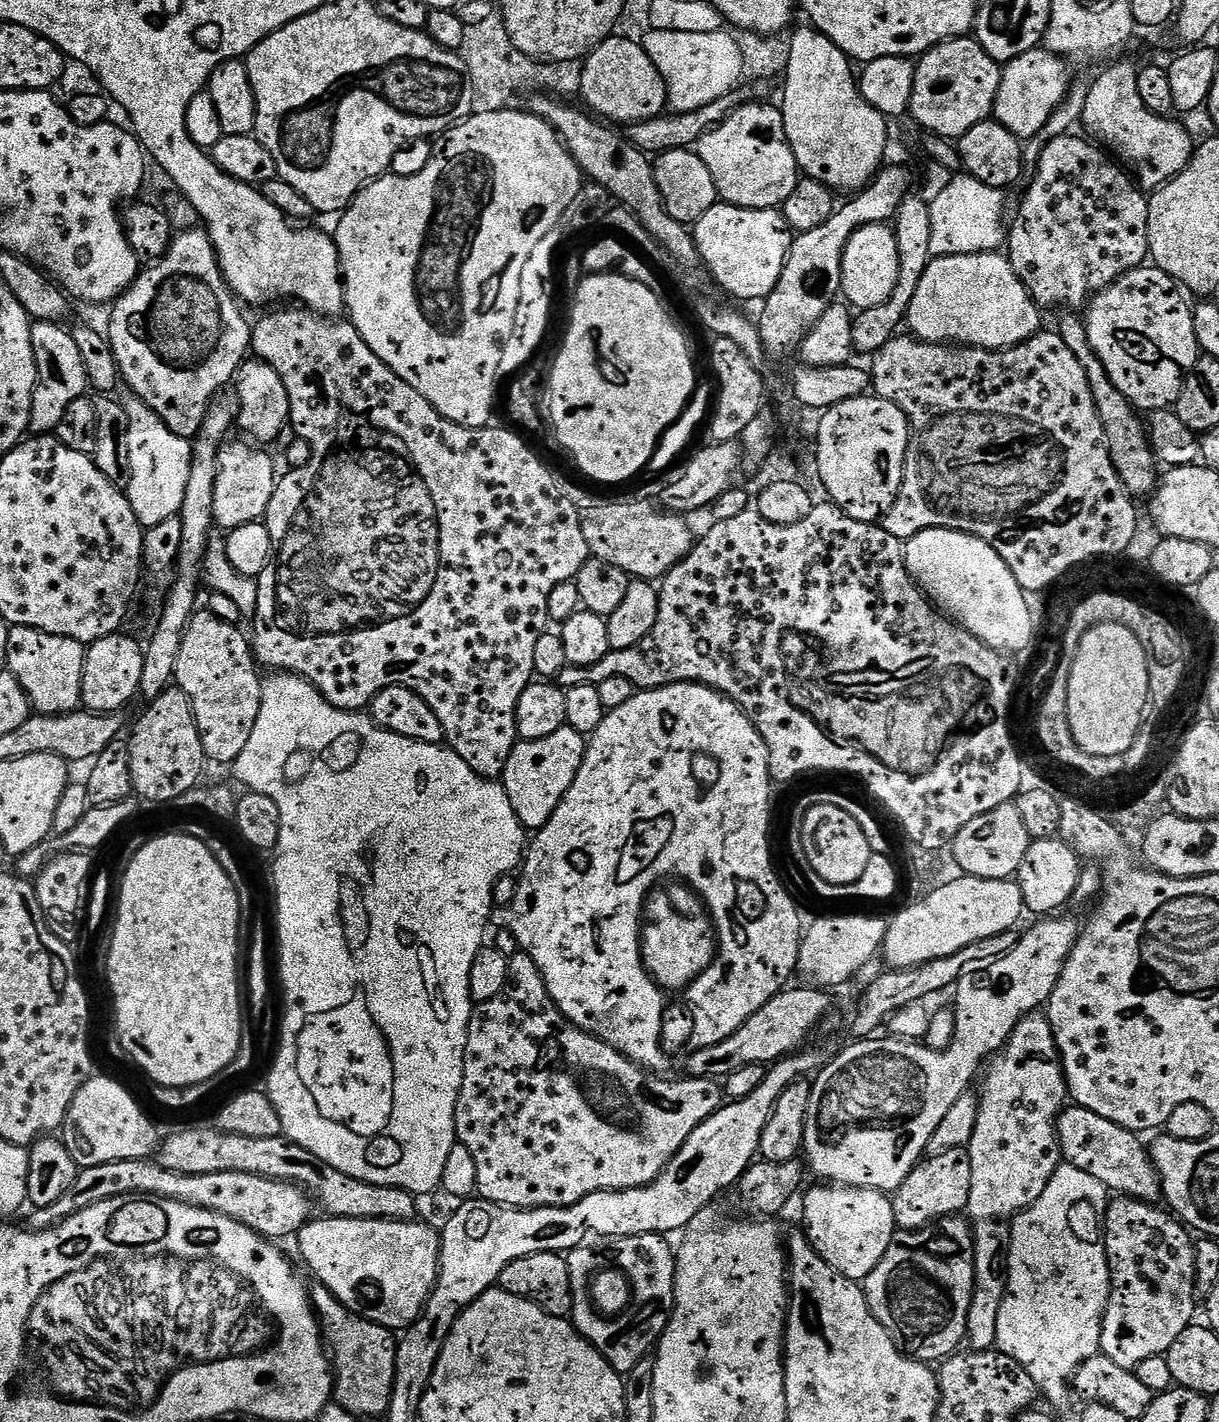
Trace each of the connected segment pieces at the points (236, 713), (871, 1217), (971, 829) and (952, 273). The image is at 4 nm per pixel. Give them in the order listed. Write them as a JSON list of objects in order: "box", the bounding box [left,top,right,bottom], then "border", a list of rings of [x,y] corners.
[{"box":[174,610,262,766],"border":[[[200,610],[193,615],[192,621],[188,623],[188,629],[184,631],[184,637],[180,643],[178,650],[178,666],[176,667],[176,679],[174,681],[175,687],[182,689],[184,693],[190,698],[192,709],[194,710],[194,718],[198,722],[198,730],[202,738],[202,750],[205,757],[209,761],[212,760],[216,764],[224,764],[224,766],[231,766],[238,758],[238,754],[242,754],[242,749],[246,747],[246,741],[250,739],[250,733],[254,731],[254,722],[258,722],[258,710],[262,702],[262,676],[256,673],[258,669],[258,661],[253,653],[252,646],[247,635],[240,633],[241,629],[237,625],[230,622],[223,621],[209,610]]]},{"box":[804,1183,898,1282],"border":[[[821,1183],[820,1188],[812,1188],[804,1196],[804,1228],[807,1238],[812,1243],[812,1248],[820,1255],[838,1274],[842,1274],[848,1280],[857,1282],[865,1278],[882,1262],[890,1242],[898,1231],[896,1227],[896,1215],[892,1209],[891,1199],[885,1193],[869,1188],[845,1188],[842,1184]]]},{"box":[950,803,1029,880],"border":[[[1010,803],[998,806],[998,810],[990,810],[990,814],[978,814],[974,822],[962,826],[962,830],[958,830],[958,834],[952,840],[950,853],[952,852],[963,875],[1010,880],[1022,866],[1022,858],[1026,858],[1029,843],[1026,825],[1022,823],[1015,803]]]},{"box":[906,251,1041,350],"border":[[[999,251],[979,252],[961,256],[937,256],[931,260],[926,266],[922,282],[918,282],[918,294],[914,294],[910,302],[906,324],[912,327],[909,328],[911,335],[929,344],[951,342],[956,346],[999,350],[1018,346],[1041,331],[1040,315],[1040,305],[1033,300],[1014,272],[1014,266],[1008,261],[1007,255]]]}]

